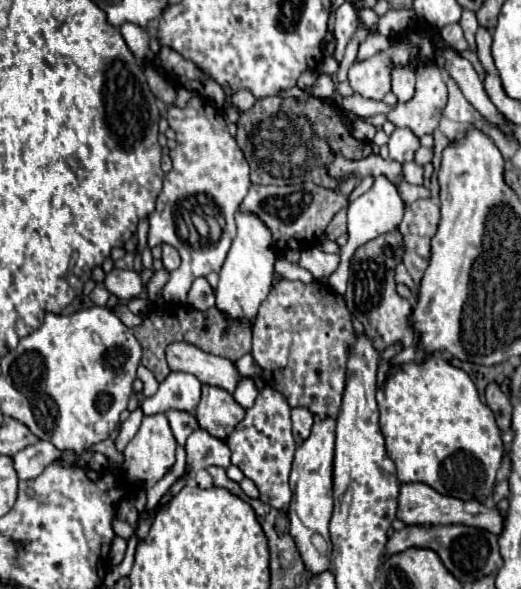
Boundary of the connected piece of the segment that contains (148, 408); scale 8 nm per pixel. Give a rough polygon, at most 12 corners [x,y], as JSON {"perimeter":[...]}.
{"perimeter":[[170,372],[158,392],[144,398],[144,414],[176,408],[194,414],[202,384]]}

